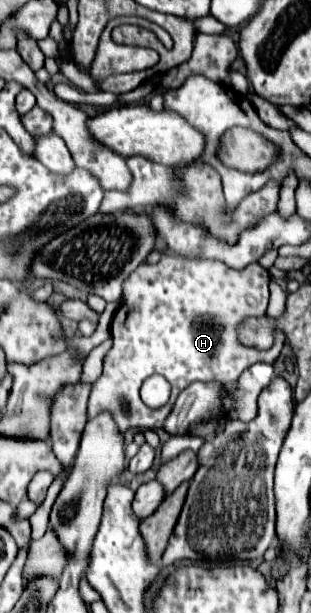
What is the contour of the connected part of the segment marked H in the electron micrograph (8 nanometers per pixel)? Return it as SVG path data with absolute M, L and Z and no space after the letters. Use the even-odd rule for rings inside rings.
M163 251L163 257L157 265L141 265L137 267L123 283L123 300L111 323L111 338L113 344L103 359L103 375L93 383L93 391L89 397L87 419L97 417L103 411L113 415L117 429L125 433L127 429L161 429L167 415L171 413L177 395L195 381L201 383L219 383L219 385L233 385L239 375L251 367L253 363L269 363L273 365L281 355L283 343L273 343L269 351L243 351L243 343L237 337L237 327L247 317L263 317L269 303L269 273L259 263L253 263L241 271L227 267L221 261L213 259L185 259ZM151 375L163 375L173 391L171 399L165 407L149 409L143 405L139 397L141 383ZM121 397L125 397L131 405L129 415L121 409Z

